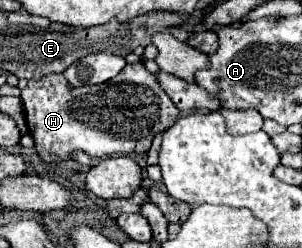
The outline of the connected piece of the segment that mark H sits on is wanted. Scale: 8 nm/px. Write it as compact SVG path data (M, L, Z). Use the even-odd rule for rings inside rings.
M127 64L107 84L81 88L73 88L63 74L29 80L21 90L21 100L35 150L43 162L51 164L71 160L77 150L93 158L147 152L153 136L169 128L179 116L177 106L157 88L155 74L147 72L143 64Z

